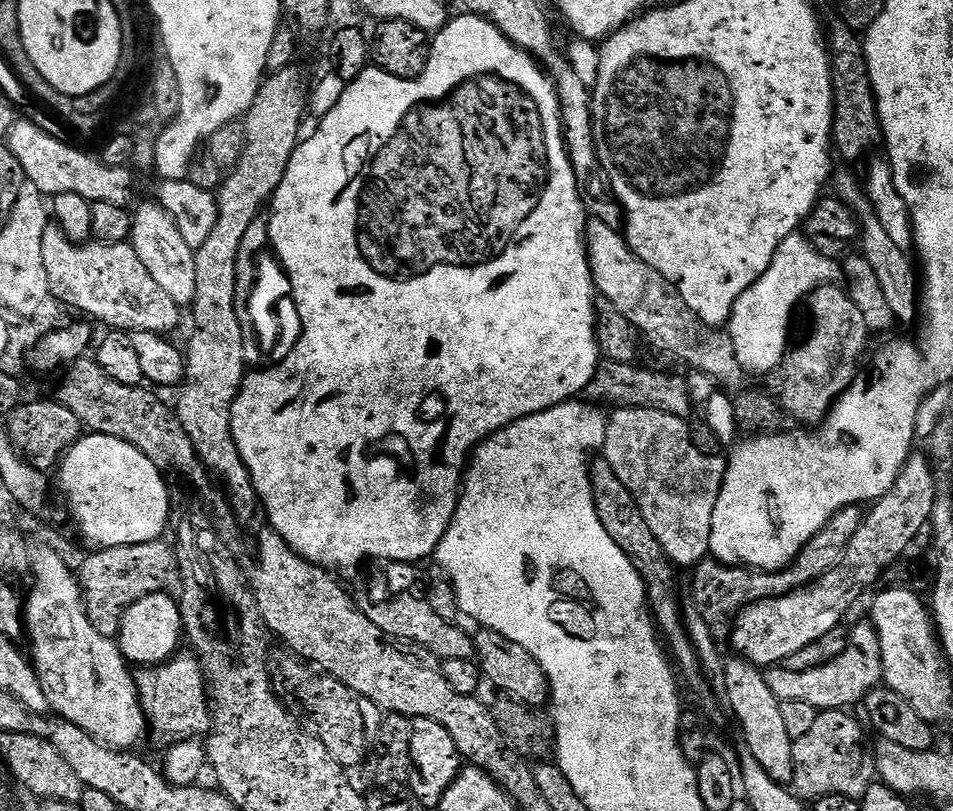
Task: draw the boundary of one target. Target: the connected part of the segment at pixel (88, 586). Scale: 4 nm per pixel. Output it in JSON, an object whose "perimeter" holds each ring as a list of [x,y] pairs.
{"perimeter":[[[167,539],[142,542],[141,545],[122,545],[117,548],[102,548],[89,551],[88,557],[78,567],[78,579],[84,594],[84,606],[98,634],[120,635],[120,620],[142,598],[155,592],[171,589],[172,579],[178,572],[177,549],[167,544]]]}

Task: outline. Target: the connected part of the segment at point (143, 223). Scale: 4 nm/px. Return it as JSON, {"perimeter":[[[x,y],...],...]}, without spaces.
{"perimeter":[[[159,202],[144,204],[135,209],[132,217],[132,235],[130,243],[135,248],[138,258],[150,270],[154,282],[174,298],[174,302],[181,306],[191,305],[200,290],[196,281],[196,252],[193,245],[186,242],[182,230],[178,228],[172,215]]]}

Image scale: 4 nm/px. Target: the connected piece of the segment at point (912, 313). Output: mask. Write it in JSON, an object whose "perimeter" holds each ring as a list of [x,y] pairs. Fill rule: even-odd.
{"perimeter":[[[837,171],[834,176],[835,195],[850,210],[855,213],[860,221],[862,231],[862,244],[864,248],[862,254],[866,262],[876,271],[878,282],[882,285],[882,290],[886,293],[886,302],[890,302],[890,310],[894,310],[897,321],[902,325],[917,323],[918,320],[918,301],[922,296],[922,284],[918,279],[918,268],[912,265],[912,260],[908,257],[909,253],[905,249],[893,242],[890,234],[886,234],[886,229],[882,227],[882,222],[878,222],[878,214],[870,202],[867,191],[862,187],[862,180],[852,172]]]}

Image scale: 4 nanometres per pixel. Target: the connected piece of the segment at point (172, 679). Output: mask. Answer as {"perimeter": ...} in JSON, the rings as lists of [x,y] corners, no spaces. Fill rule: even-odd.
{"perimeter":[[[177,654],[165,664],[141,667],[135,677],[136,689],[140,692],[140,704],[148,718],[151,735],[156,735],[164,746],[211,733],[214,712],[210,707],[210,688],[208,692],[206,673],[195,655]]]}

